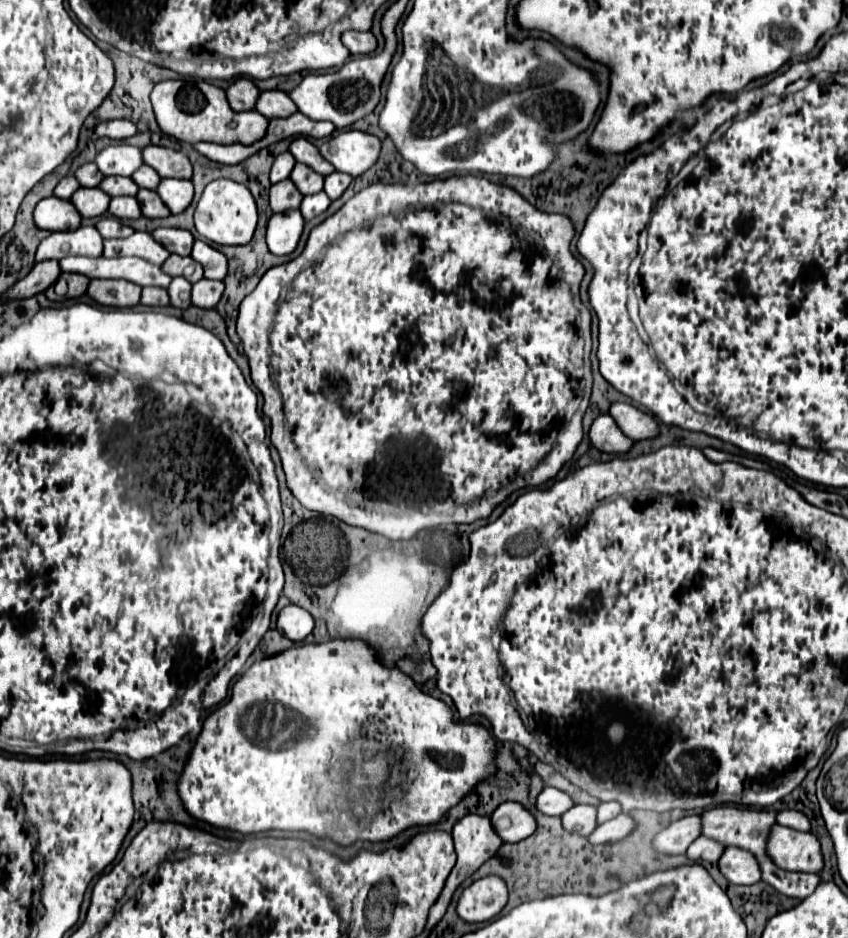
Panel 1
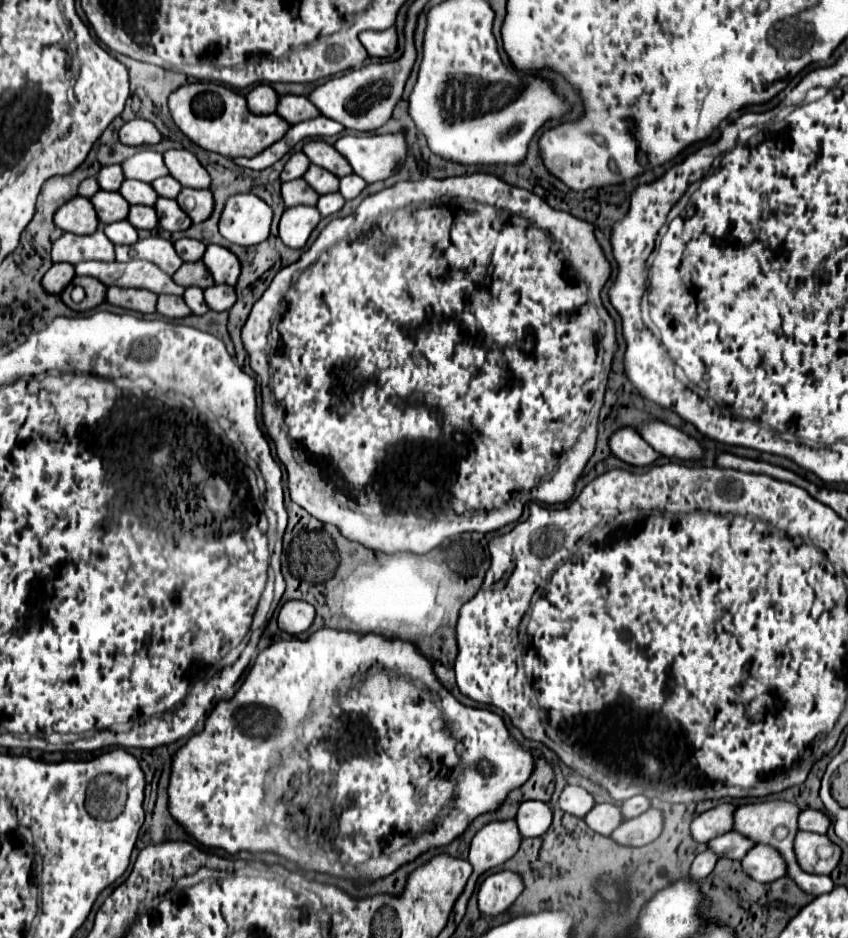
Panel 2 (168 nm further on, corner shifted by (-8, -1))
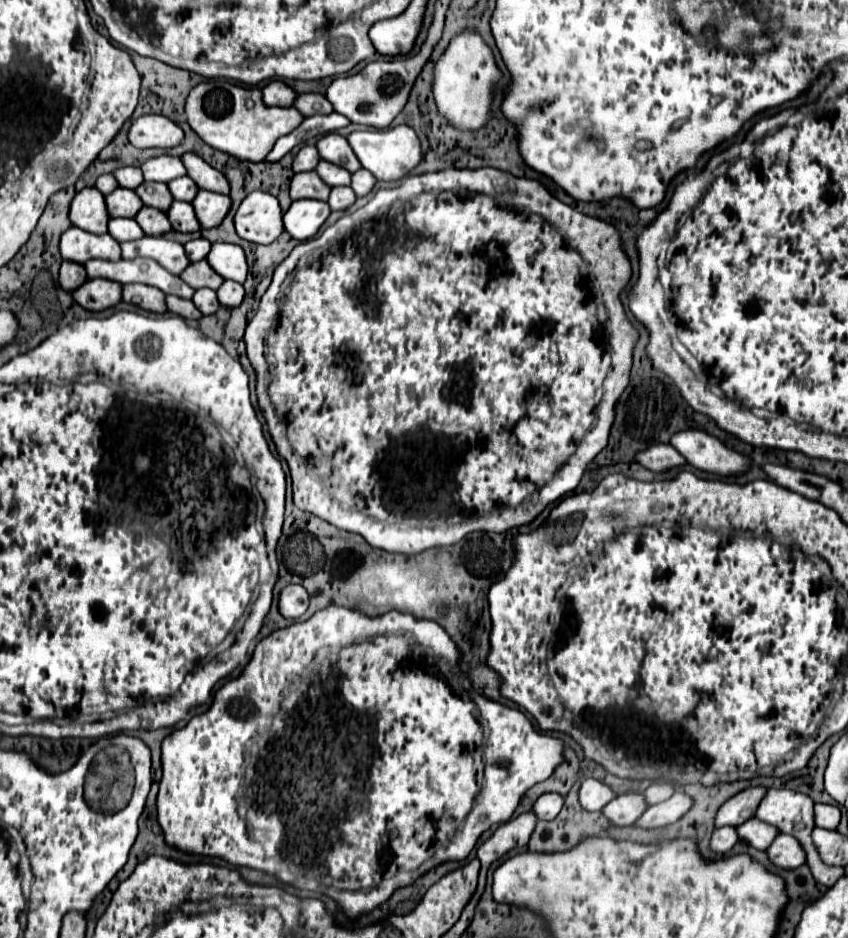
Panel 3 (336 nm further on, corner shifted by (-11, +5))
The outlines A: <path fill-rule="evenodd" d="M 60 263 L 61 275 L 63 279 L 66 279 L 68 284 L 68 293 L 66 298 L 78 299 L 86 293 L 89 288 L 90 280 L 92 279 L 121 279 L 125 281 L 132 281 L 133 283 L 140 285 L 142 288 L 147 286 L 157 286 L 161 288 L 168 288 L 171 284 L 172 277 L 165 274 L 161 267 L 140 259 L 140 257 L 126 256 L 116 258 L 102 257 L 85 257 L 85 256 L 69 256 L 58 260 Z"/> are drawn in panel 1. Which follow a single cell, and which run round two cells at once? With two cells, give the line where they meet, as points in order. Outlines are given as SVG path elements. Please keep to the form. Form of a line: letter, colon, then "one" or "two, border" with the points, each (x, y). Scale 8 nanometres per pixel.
A: two, border (61, 272), (77, 271), (80, 274), (84, 274), (89, 280)

